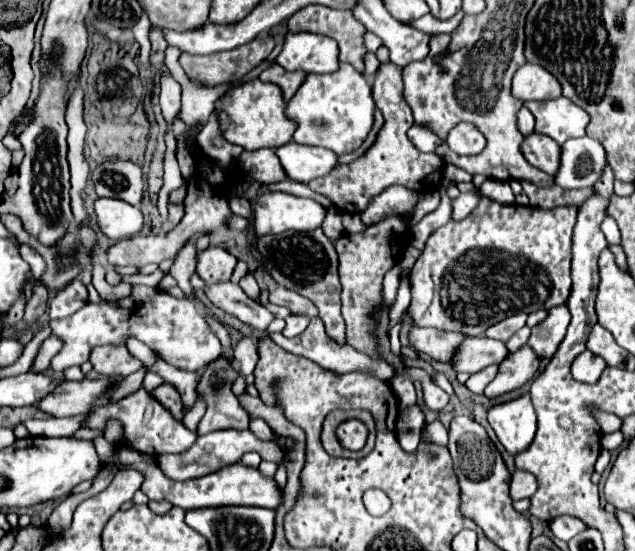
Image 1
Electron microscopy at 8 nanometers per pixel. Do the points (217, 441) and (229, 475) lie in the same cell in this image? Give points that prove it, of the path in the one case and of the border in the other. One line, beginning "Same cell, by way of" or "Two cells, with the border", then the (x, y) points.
Two cells, with the border (189, 480), (208, 476), (212, 472), (221, 470), (224, 466), (230, 466), (230, 464), (236, 464), (236, 462), (240, 461)

